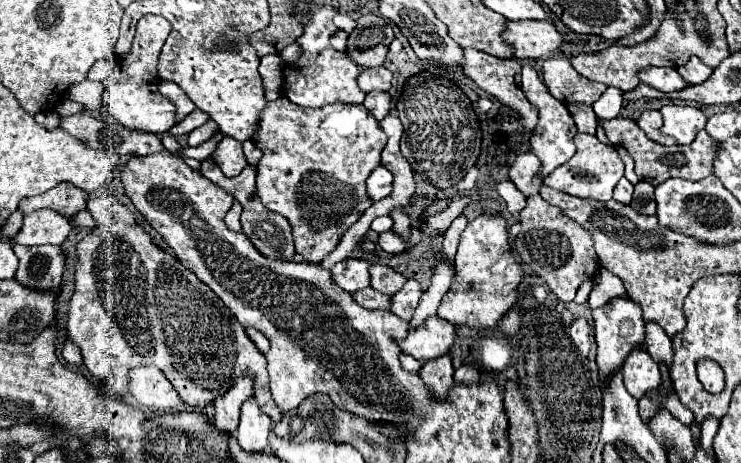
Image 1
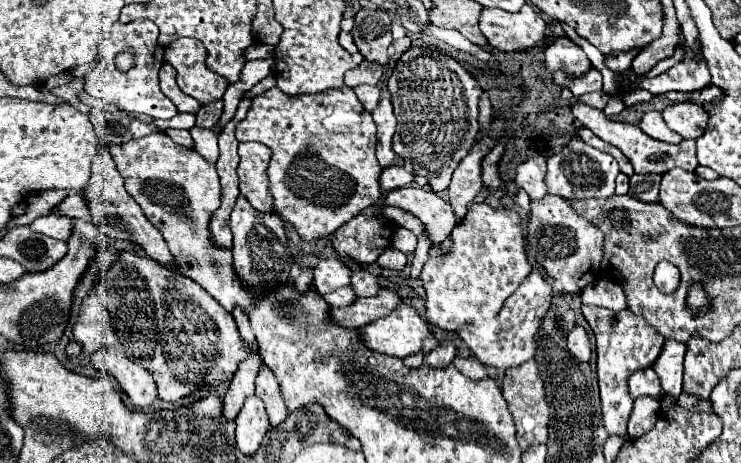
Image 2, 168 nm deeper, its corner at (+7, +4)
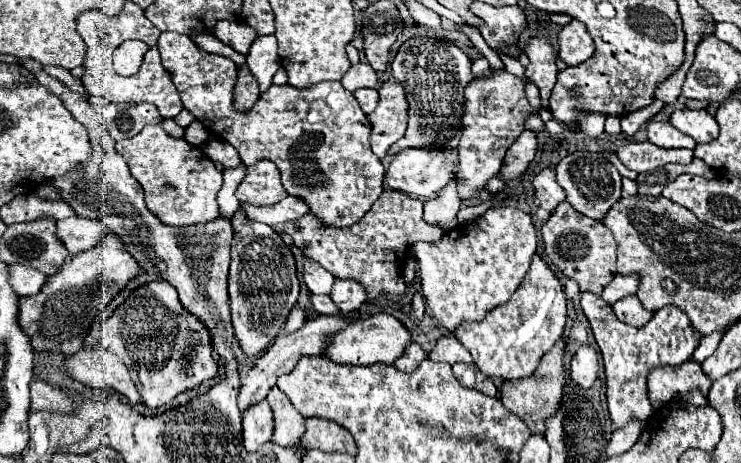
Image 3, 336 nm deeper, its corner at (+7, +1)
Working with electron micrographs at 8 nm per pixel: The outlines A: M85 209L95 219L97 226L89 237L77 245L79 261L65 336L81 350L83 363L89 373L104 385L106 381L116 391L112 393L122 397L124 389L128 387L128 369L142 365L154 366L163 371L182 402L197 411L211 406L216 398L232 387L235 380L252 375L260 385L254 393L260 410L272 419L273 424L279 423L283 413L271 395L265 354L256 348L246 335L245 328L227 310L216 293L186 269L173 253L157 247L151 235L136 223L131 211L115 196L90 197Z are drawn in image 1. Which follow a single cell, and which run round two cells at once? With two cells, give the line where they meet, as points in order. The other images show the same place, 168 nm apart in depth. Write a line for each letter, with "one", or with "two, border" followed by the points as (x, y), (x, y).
A: one

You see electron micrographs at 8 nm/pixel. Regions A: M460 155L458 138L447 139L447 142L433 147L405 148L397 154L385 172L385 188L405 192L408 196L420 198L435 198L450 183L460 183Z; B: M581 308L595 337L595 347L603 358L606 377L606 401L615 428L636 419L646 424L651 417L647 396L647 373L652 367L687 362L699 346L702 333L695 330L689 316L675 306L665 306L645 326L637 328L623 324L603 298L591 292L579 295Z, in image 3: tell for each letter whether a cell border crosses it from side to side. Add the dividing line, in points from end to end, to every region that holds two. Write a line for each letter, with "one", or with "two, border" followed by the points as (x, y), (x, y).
A: one
B: one

